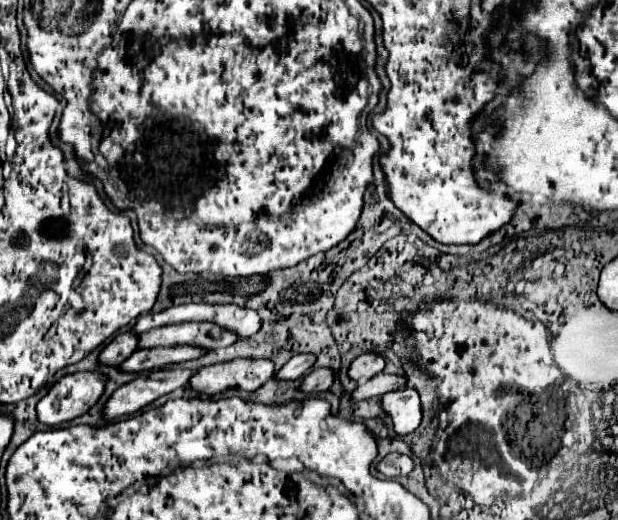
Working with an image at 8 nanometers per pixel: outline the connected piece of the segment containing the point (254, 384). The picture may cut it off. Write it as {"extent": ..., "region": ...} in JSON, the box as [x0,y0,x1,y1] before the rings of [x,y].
{"extent":[191,358,273,396],"region":[[[237,358],[225,364],[213,364],[201,368],[193,378],[191,386],[207,396],[221,394],[229,388],[257,390],[273,376],[273,362],[265,358]]]}

